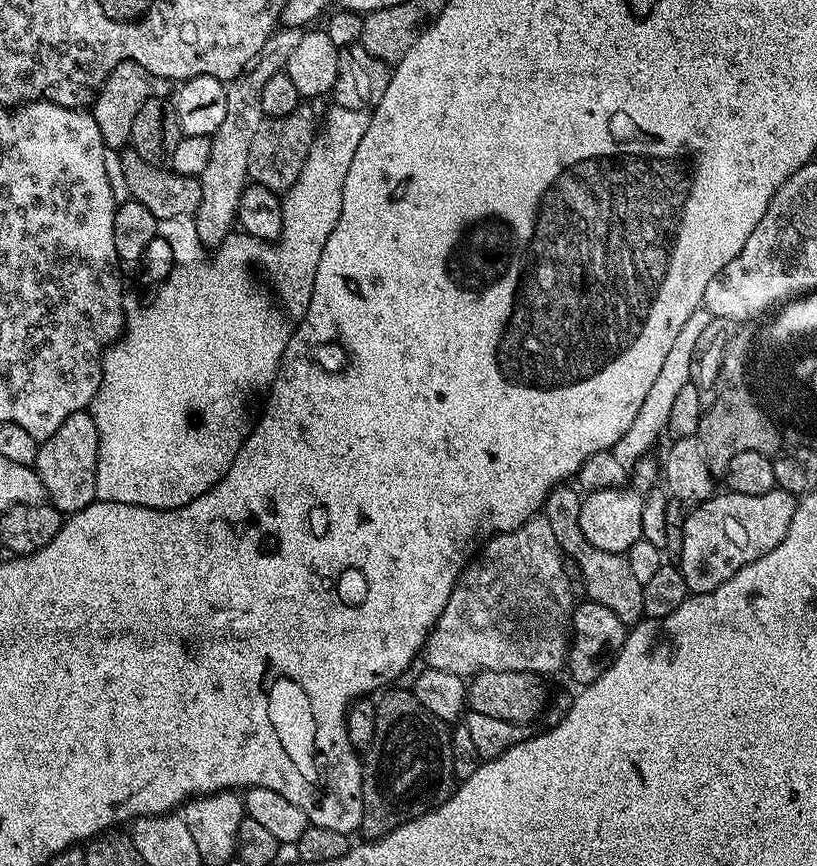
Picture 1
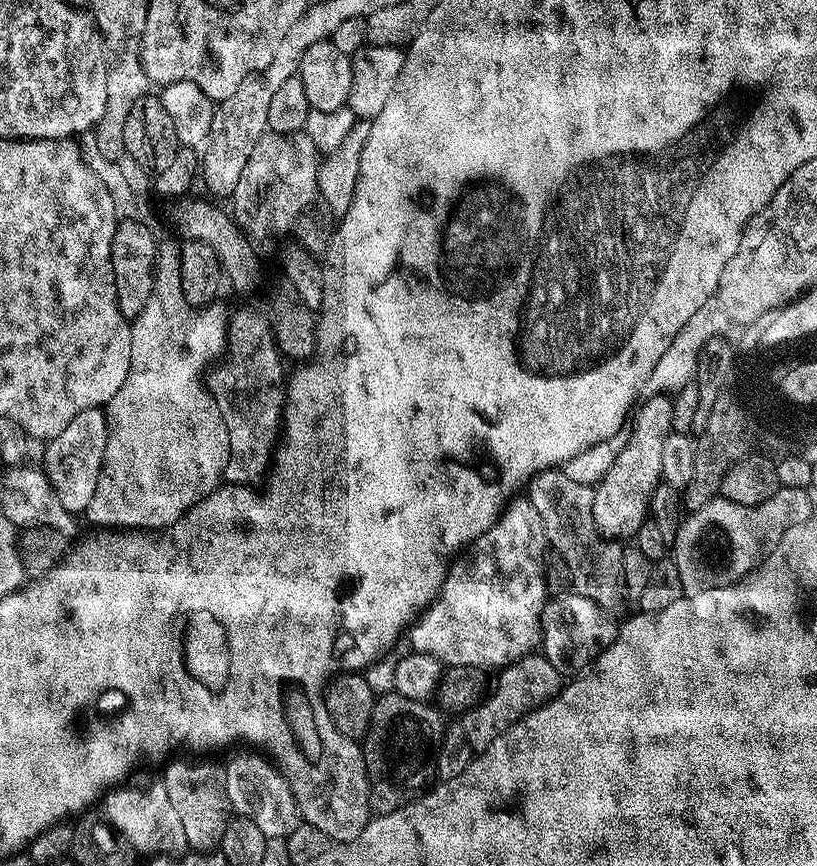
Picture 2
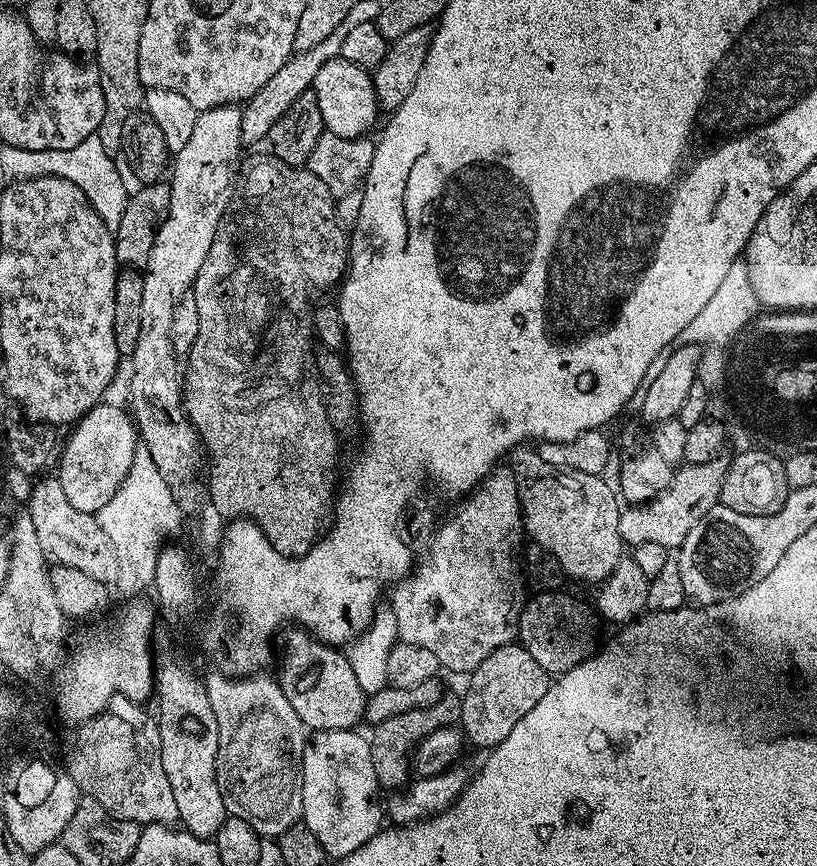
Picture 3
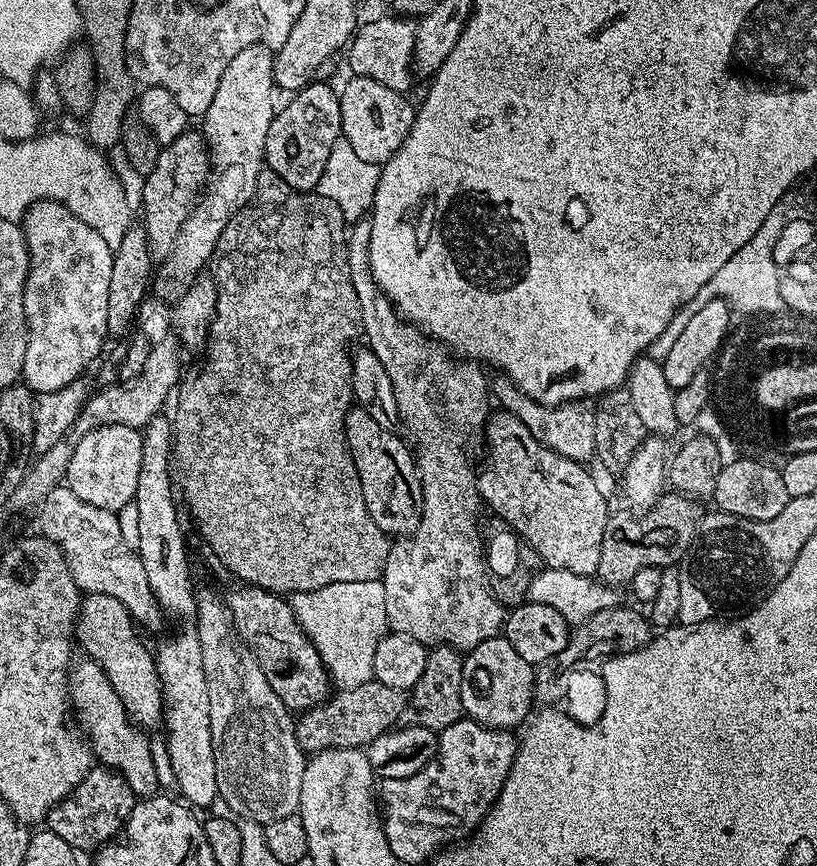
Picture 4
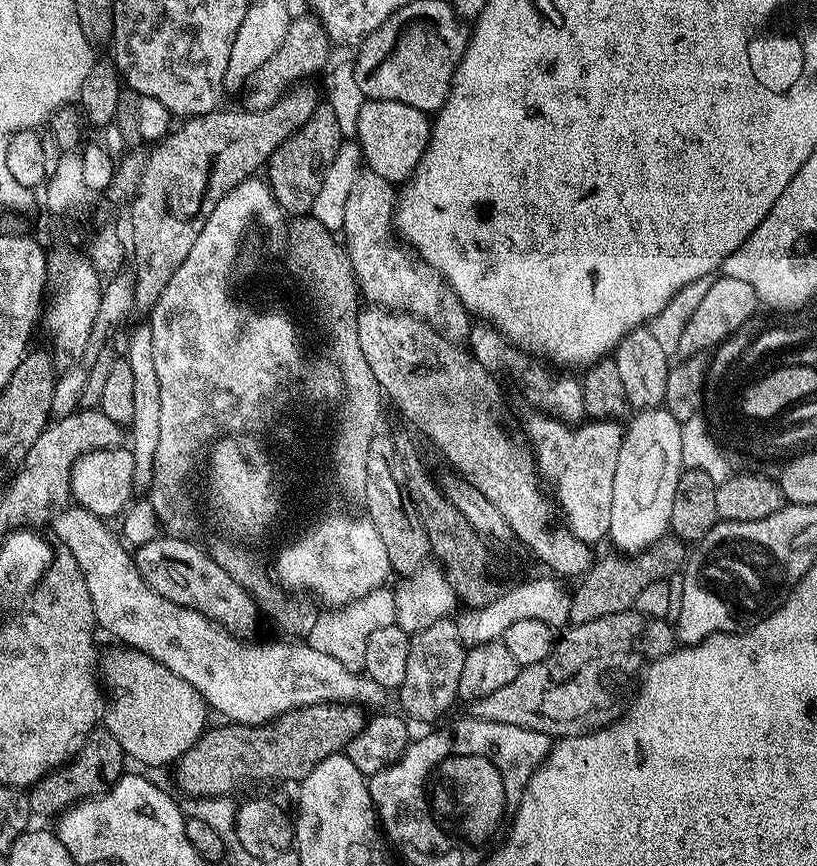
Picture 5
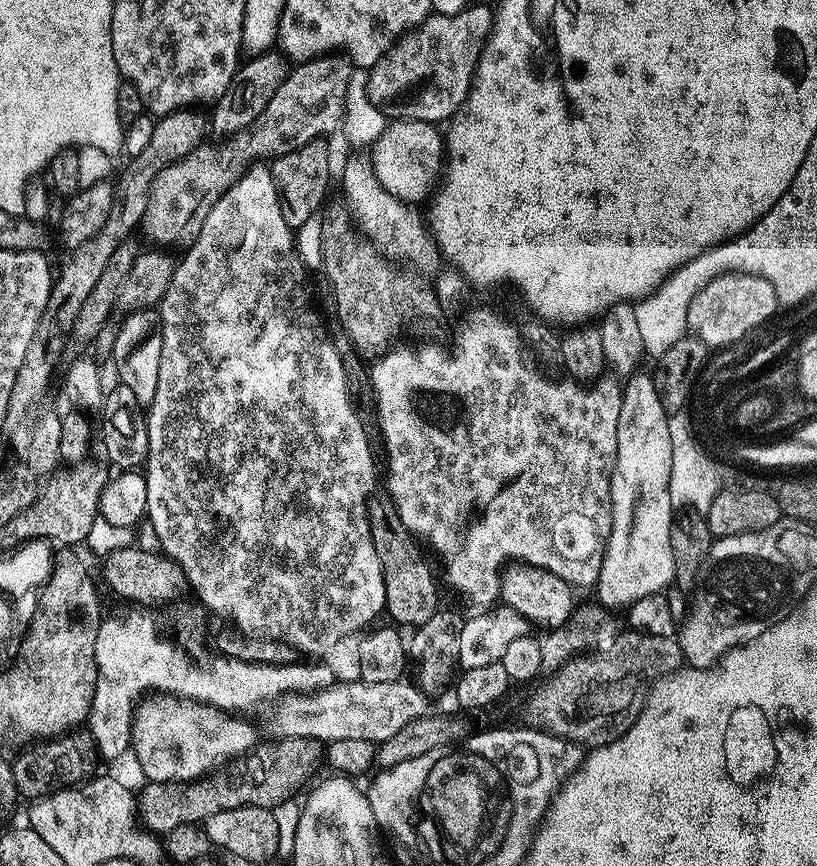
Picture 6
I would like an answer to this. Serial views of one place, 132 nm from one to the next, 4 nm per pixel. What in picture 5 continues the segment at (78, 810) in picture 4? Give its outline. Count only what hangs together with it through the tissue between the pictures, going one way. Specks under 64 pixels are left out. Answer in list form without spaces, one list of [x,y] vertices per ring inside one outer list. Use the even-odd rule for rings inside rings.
[[[97,727],[96,731],[88,735],[86,742],[80,747],[80,753],[71,762],[48,773],[37,784],[32,785],[27,797],[28,807],[32,809],[33,817],[56,818],[61,812],[73,808],[75,804],[102,795],[125,775],[124,764],[126,765],[126,757],[122,746],[118,746],[118,738],[114,738],[114,734],[110,734],[107,728]]]

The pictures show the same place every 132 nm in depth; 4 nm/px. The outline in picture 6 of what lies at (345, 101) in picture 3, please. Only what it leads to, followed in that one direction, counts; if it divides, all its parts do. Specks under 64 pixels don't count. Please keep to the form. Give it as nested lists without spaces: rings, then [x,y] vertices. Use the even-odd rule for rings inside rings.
[[[396,118],[371,145],[370,153],[373,170],[382,186],[394,197],[416,206],[420,204],[419,200],[427,201],[433,195],[441,179],[446,164],[446,140],[435,124],[427,124],[425,120]]]

